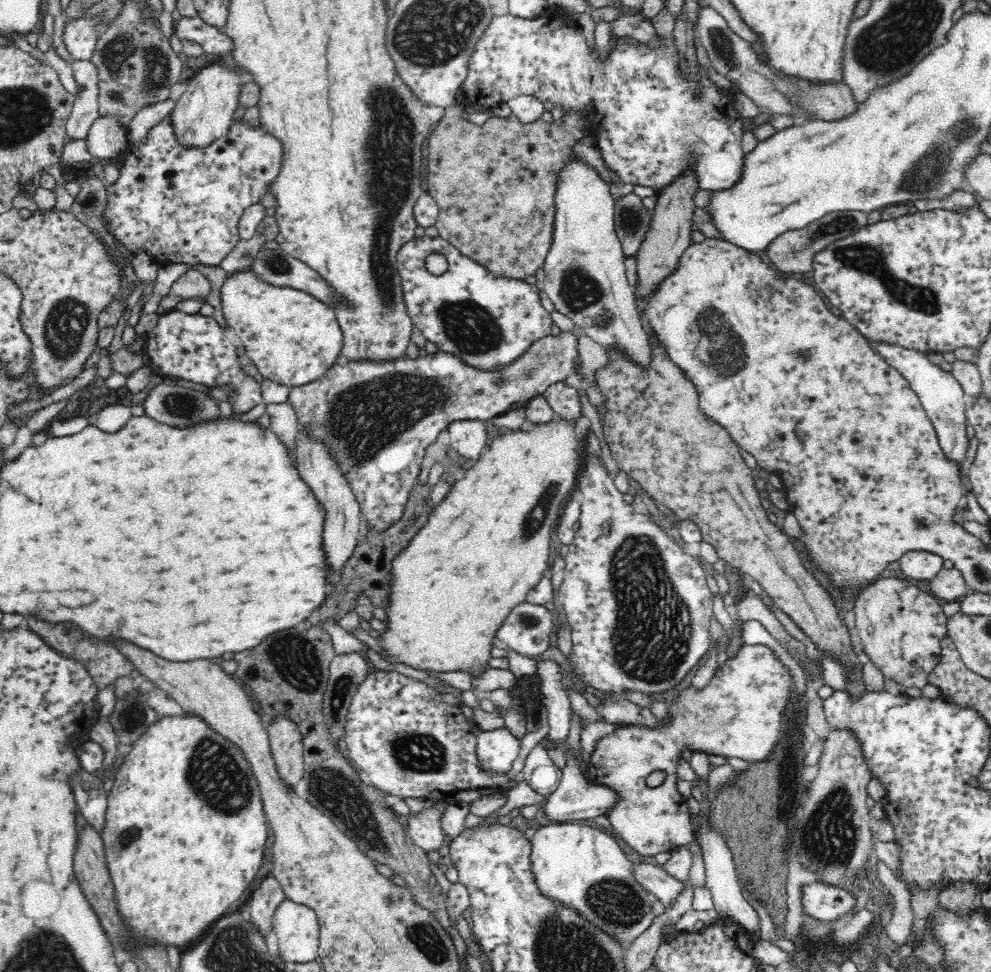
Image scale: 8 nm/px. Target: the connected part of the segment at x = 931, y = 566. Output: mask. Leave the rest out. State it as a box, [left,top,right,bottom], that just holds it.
[898,550,943,580]

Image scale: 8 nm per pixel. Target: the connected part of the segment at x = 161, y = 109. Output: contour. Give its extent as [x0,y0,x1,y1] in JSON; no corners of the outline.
[126,99,174,145]

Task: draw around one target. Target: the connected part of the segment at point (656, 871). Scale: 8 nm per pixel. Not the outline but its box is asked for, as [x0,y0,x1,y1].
[632,862,688,909]

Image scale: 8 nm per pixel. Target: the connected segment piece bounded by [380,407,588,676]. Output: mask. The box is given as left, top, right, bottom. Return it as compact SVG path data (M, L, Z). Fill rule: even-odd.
M524 408L512 410L504 416L490 418L492 426L501 429L508 429L510 432L500 432L492 438L489 448L477 460L475 466L466 470L456 482L451 486L450 492L433 511L430 511L428 522L418 530L416 536L410 540L410 544L393 561L392 575L392 598L390 606L386 608L387 619L386 631L380 634L380 645L384 651L383 658L388 662L400 662L415 669L427 670L430 672L438 671L468 671L472 676L488 668L488 660L492 658L490 652L493 648L496 629L500 626L505 616L512 610L513 606L525 601L526 595L539 582L540 579L548 575L549 568L552 566L554 530L560 524L560 514L564 511L564 506L568 503L568 498L573 493L577 493L577 485L580 472L586 466L586 452L588 451L586 438L576 432L576 423L567 418L556 417L544 424L526 423Z

